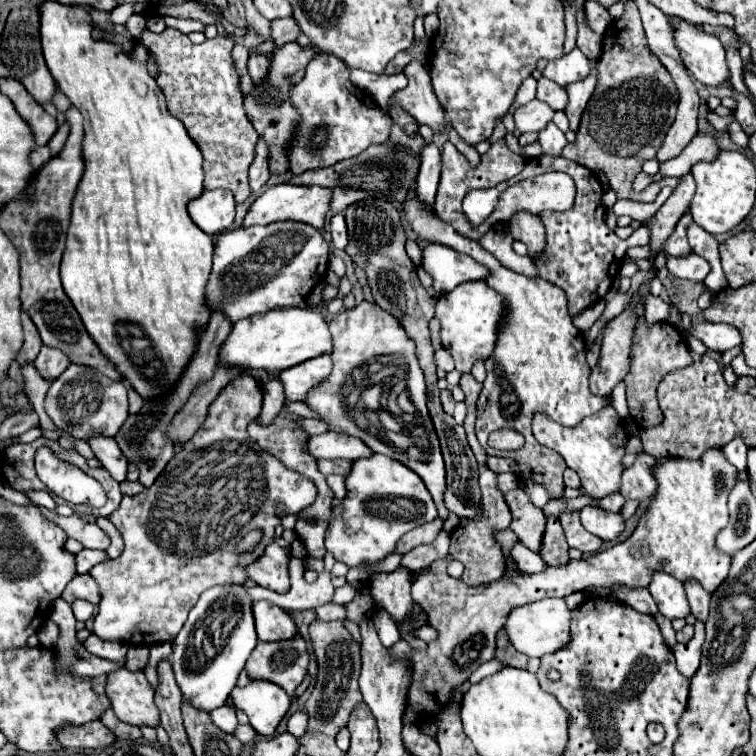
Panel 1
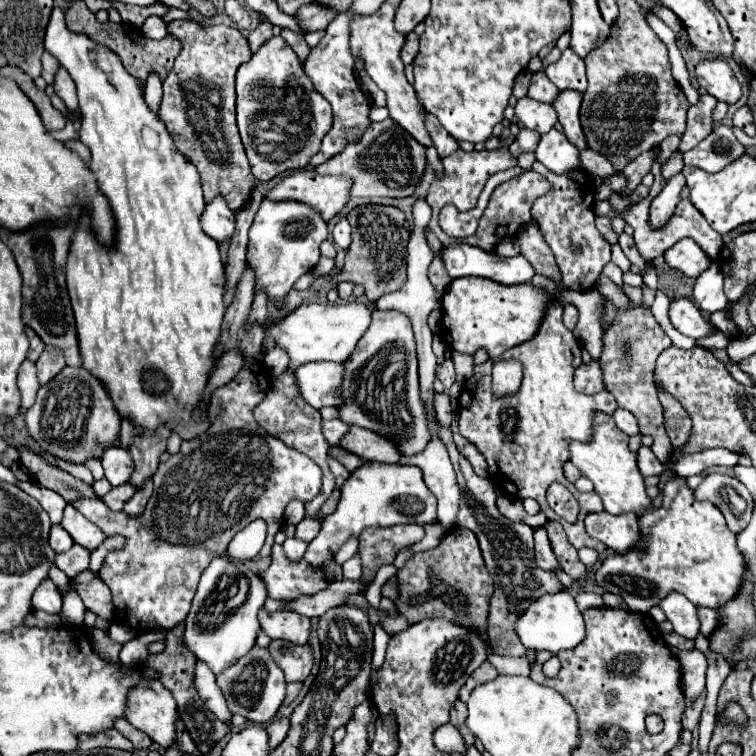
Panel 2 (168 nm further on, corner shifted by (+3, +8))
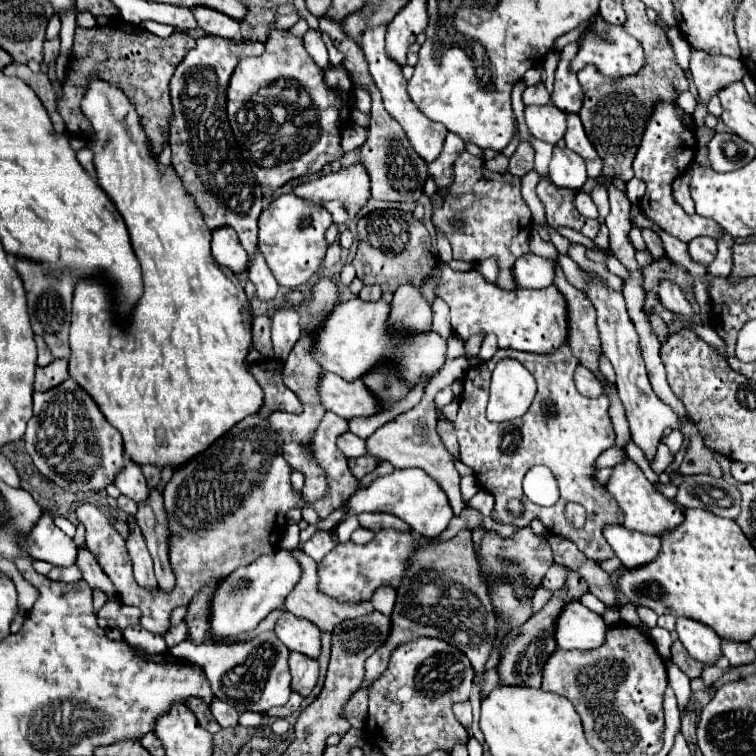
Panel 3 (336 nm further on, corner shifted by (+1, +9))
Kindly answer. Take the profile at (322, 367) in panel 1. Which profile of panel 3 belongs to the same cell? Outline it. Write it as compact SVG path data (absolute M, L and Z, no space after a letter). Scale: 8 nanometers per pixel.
M326 371L318 377L318 395L320 403L326 411L332 411L344 419L350 417L368 417L376 415L374 411L374 397L370 391L366 391L364 383L360 379L346 381L340 375L334 375Z

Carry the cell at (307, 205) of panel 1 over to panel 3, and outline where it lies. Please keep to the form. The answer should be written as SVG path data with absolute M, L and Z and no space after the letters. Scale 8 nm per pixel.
M350 165L350 167L344 167L336 173L328 173L328 175L322 175L322 177L316 177L312 181L306 181L306 183L300 183L294 187L294 195L302 197L302 199L308 199L312 203L318 203L320 207L324 207L334 223L346 223L350 219L354 219L354 215L366 205L366 201L370 199L370 179L366 175L366 169L362 165Z

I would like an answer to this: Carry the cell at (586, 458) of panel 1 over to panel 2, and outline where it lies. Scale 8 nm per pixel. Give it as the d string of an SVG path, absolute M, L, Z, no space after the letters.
M598 412L594 420L594 440L590 444L572 442L570 456L570 460L582 470L582 474L594 482L596 494L602 498L604 508L610 514L642 514L652 506L652 500L646 494L644 478L636 466L636 454L628 450L628 436L618 430L612 416L604 416L602 412Z

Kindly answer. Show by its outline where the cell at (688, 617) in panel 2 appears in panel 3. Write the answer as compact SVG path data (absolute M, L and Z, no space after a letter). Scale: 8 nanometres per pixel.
M678 617L676 633L688 653L704 665L710 665L712 661L716 661L716 657L720 657L720 639L716 631L704 627L704 623L694 621L690 617Z

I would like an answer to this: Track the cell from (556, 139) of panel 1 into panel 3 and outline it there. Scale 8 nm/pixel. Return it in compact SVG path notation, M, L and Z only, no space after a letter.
M556 145L550 159L550 179L558 187L580 189L588 179L584 159L580 159L580 155L570 151L568 147Z

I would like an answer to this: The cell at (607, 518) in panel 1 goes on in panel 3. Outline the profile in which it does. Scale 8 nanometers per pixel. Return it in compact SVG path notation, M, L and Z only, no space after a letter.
M606 525L602 533L626 569L636 567L636 563L650 563L660 551L660 539L656 535L632 531L622 525Z

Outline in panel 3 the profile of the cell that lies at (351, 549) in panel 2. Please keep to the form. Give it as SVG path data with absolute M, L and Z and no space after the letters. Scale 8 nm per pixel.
M350 517L350 519L342 519L340 525L336 527L336 535L338 535L338 543L348 543L350 541L350 535L360 527L358 519L356 517Z

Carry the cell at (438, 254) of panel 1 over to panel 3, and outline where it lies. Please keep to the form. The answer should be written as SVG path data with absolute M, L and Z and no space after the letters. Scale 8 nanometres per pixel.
M534 253L522 255L512 267L512 277L518 289L548 287L554 279L554 261L536 257Z

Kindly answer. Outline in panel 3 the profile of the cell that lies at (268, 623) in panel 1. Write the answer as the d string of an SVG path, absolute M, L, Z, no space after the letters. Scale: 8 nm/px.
M286 611L276 621L274 633L290 651L298 651L314 659L320 655L320 629L302 617L294 617Z

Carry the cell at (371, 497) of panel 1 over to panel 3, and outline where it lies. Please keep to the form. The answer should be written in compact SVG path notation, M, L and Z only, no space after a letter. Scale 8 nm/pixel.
M396 469L394 473L378 477L368 487L352 493L352 497L346 501L346 515L358 517L360 513L396 515L404 523L408 523L418 535L428 535L428 537L440 535L454 517L446 493L422 469Z

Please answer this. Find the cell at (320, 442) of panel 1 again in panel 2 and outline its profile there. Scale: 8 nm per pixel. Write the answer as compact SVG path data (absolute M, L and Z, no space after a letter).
M350 426L350 432L342 438L340 446L344 446L348 452L360 456L366 462L394 464L402 456L396 444L384 440L384 436L376 432L368 432L366 428L356 428L356 426Z

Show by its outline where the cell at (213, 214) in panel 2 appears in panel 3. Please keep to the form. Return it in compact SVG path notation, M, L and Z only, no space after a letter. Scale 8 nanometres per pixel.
M226 225L212 231L212 255L218 263L230 267L234 273L244 271L248 263L246 251L238 243L236 231Z

